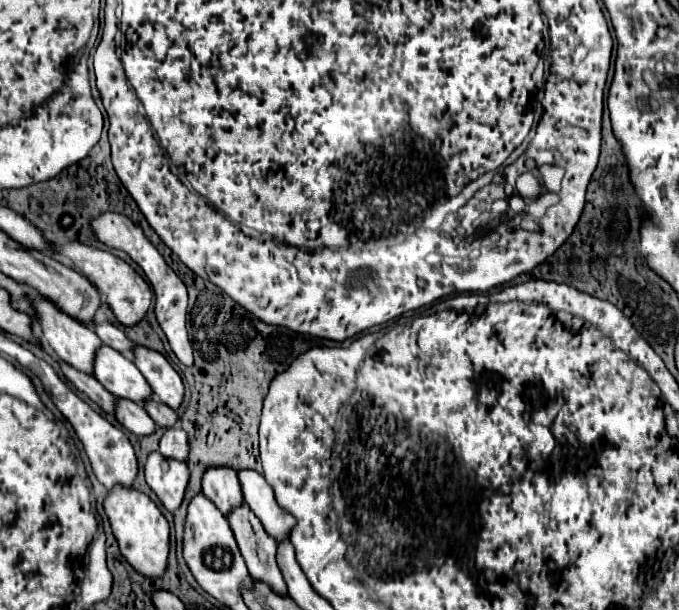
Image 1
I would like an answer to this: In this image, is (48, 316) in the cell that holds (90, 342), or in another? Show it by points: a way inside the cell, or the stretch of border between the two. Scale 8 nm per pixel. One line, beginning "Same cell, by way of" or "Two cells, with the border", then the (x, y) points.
Same cell, by way of (85, 337)

